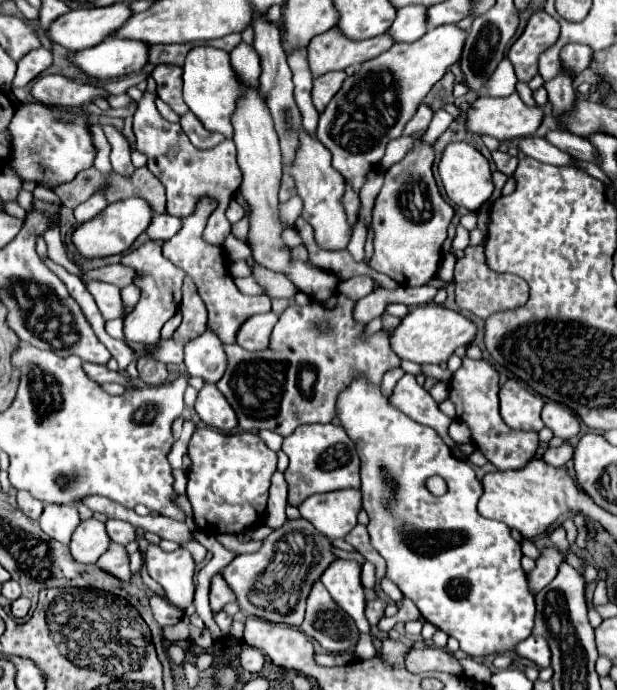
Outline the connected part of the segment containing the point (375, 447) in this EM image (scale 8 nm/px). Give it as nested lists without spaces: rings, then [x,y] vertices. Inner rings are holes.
[[[358,378],[354,380],[338,398],[338,418],[346,430],[346,434],[354,440],[356,444],[356,450],[360,454],[360,460],[362,460],[362,498],[364,498],[364,510],[368,512],[370,516],[370,524],[368,524],[368,534],[372,538],[372,546],[378,550],[378,554],[386,560],[388,564],[388,572],[386,572],[386,578],[390,578],[400,590],[404,596],[408,596],[410,600],[414,600],[414,604],[418,606],[420,614],[430,622],[434,624],[436,628],[440,628],[442,632],[446,632],[448,636],[456,638],[460,642],[460,648],[472,656],[472,658],[482,658],[482,656],[488,656],[488,654],[502,654],[502,652],[512,652],[516,648],[518,642],[526,640],[530,634],[532,634],[532,626],[534,626],[534,614],[536,614],[536,604],[534,604],[534,596],[530,594],[528,590],[528,582],[526,582],[526,572],[522,570],[520,566],[520,560],[522,560],[522,552],[520,552],[520,544],[510,536],[510,528],[504,526],[504,522],[498,522],[498,520],[486,520],[478,514],[476,510],[476,504],[480,500],[480,494],[482,494],[482,484],[478,482],[472,466],[460,458],[454,458],[450,448],[446,446],[446,442],[436,434],[436,430],[424,426],[424,424],[418,424],[414,422],[412,418],[408,418],[404,412],[400,412],[398,408],[390,406],[388,398],[380,392],[380,386],[372,386],[366,378]],[[430,476],[442,476],[446,482],[448,482],[448,492],[444,496],[432,496],[426,488],[426,478]]]

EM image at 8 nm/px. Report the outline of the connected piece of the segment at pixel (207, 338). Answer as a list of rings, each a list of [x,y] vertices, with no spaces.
[[[207,328],[202,336],[190,340],[190,342],[186,344],[186,348],[184,348],[184,364],[186,364],[190,376],[200,376],[200,378],[204,378],[206,382],[216,384],[216,382],[222,378],[222,374],[224,374],[224,370],[226,370],[226,364],[228,364],[228,358],[226,358],[226,354],[224,354],[224,344],[220,342],[220,338],[218,338],[216,334],[210,332],[210,328]]]

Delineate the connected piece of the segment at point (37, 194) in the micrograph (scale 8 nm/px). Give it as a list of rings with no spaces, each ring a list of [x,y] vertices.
[[[37,186],[32,192],[32,194],[34,198],[44,200],[52,204],[62,205],[58,196],[56,196],[56,194],[54,194],[54,192],[52,192],[51,190],[44,187]]]

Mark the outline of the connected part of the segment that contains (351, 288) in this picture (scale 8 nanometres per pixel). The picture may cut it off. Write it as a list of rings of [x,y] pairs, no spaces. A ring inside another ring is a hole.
[[[367,275],[354,276],[348,280],[341,281],[337,290],[339,293],[340,289],[343,295],[357,302],[374,290],[373,282],[374,280]]]

